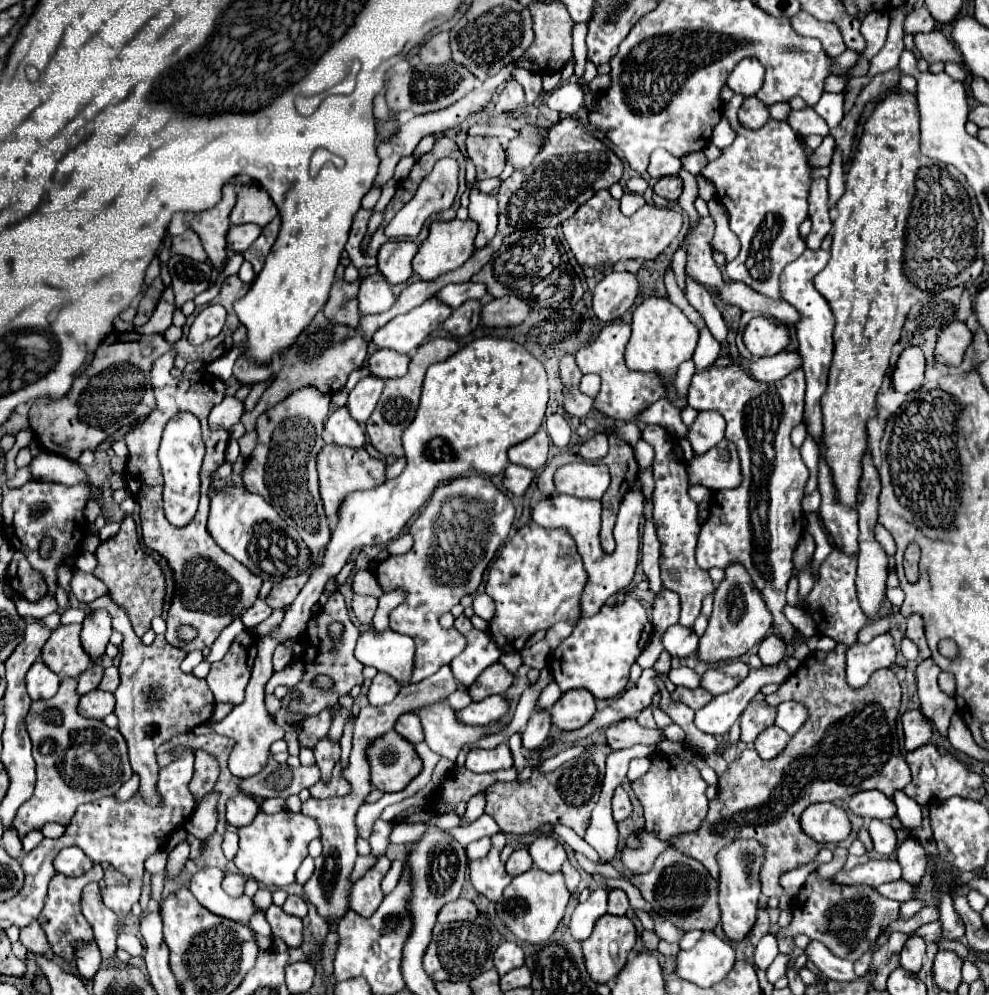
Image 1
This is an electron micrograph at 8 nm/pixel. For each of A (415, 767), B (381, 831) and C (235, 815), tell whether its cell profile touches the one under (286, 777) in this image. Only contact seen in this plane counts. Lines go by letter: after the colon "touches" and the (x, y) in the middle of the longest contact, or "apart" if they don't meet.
A: apart
B: apart
C: touches (250, 794)

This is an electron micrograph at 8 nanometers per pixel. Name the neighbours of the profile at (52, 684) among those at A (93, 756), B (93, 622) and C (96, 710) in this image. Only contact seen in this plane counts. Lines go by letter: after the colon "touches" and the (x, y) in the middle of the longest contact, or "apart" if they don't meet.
A: touches (52, 696)
B: apart
C: apart

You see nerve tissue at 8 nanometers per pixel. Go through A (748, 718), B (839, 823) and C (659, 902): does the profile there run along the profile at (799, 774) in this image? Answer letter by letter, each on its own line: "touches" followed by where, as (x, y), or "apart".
A: touches (769, 704)
B: touches (801, 825)
C: touches (695, 860)

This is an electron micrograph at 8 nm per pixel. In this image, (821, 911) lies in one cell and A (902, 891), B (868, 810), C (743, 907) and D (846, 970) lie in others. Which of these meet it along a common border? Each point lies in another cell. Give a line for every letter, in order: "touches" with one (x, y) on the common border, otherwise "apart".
A: touches (887, 897)
B: apart
C: apart
D: touches (830, 950)

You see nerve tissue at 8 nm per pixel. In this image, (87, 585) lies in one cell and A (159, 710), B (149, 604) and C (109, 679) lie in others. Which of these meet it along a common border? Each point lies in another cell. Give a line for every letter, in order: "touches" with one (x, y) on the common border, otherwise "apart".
A: touches (97, 598)
B: touches (101, 580)
C: apart

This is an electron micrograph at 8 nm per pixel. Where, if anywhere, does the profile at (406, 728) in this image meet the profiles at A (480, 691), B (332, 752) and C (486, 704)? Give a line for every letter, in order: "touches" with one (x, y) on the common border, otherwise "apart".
A: apart
B: apart
C: apart

